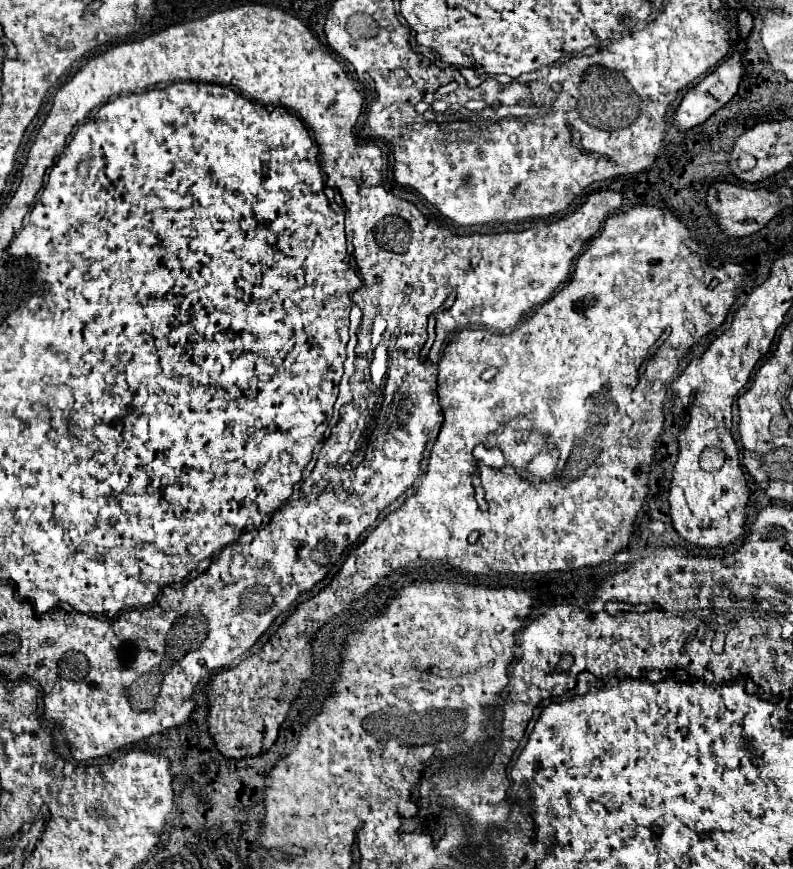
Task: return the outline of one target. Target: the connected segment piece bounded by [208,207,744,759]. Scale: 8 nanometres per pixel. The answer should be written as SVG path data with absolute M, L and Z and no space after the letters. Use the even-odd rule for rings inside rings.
M632 207L632 209L630 209L630 211L628 211L628 213L620 213L620 215L610 215L610 217L608 217L608 219L606 219L606 223L604 223L604 229L602 229L602 233L600 233L600 235L598 235L598 237L596 237L596 239L594 239L594 241L592 241L592 243L590 243L590 247L588 247L588 249L586 249L586 251L584 251L584 253L582 253L582 255L580 255L580 257L578 257L578 261L576 261L576 267L574 267L574 277L572 277L572 281L570 281L570 283L568 283L568 285L566 285L566 287L562 287L562 289L560 289L560 291L558 291L558 293L556 293L556 297L552 297L552 299L550 299L550 301L548 301L548 303L544 303L544 305L542 305L542 307L538 307L538 309L536 309L536 313L534 313L534 315L532 315L532 317L530 317L530 319L528 319L528 321L526 321L526 323L524 323L524 325L520 325L520 327L518 327L518 329L514 329L514 331L512 331L512 333L508 333L508 335L504 335L504 333L490 333L490 331L462 331L462 333L458 333L458 335L456 335L456 337L454 337L454 339L452 339L452 341L450 341L450 345L448 345L448 347L446 347L446 349L444 349L444 355L442 355L442 359L440 359L440 363L438 363L438 371L440 371L440 373L438 373L438 397L440 397L440 405L442 405L442 411L444 411L444 423L442 423L442 429L440 429L440 435L438 435L438 439L436 439L436 441L434 441L434 447L432 447L432 451L430 451L430 459L428 459L428 467L426 467L426 473L424 473L424 475L422 475L422 481L420 481L420 487L418 487L418 489L416 489L416 493L414 493L414 495L412 495L412 497L408 497L408 499L406 499L406 501L404 501L404 505L402 505L402 507L398 507L398 509L396 509L396 511L394 511L394 513L388 513L388 515L386 515L386 517L384 517L384 521L382 521L382 523L380 523L380 525L378 525L378 527L376 527L376 529L374 529L374 531L372 531L372 533L370 533L370 535L368 535L368 537L366 537L366 541L364 541L364 543L362 543L362 545L358 545L358 547L356 547L356 549L352 549L352 551L350 551L350 555L348 555L348 559L346 559L346 561L344 561L344 565L342 565L342 569L340 569L340 573L338 573L338 575L336 575L336 577L334 577L334 579L332 579L332 581L330 581L330 585L326 585L326 587L324 587L324 589L322 589L322 591L320 591L320 593L318 593L318 595L316 595L316 597L312 597L312 599L308 599L308 601L304 601L304 603L300 603L300 605L298 605L298 607L296 607L296 611L294 611L294 613L292 613L292 617L288 617L288 619L286 619L286 621L284 621L284 623L282 623L282 625L280 625L280 629L278 629L278 631L282 631L282 633L276 633L276 635L272 635L272 639L270 639L270 641L268 641L268 643L266 643L266 645L264 645L264 647L262 647L262 651L258 651L258 653L256 653L256 655L250 655L250 657L246 657L246 659L244 659L244 661L240 661L240 663L238 663L238 665L236 665L236 667L228 667L228 669L224 669L224 671L220 671L220 673L216 673L216 675L214 675L214 677L212 677L212 681L210 681L210 689L208 689L208 705L210 705L210 713L208 713L208 729L210 729L210 735L212 735L212 739L214 739L214 741L216 741L216 747L218 747L218 751L220 751L220 753L222 753L222 755L224 755L224 757L236 757L236 759L238 759L238 757L250 757L250 755L260 755L260 753L264 753L264 751L268 751L268 749L270 749L270 747L272 747L272 745L274 745L274 741L276 741L276 739L278 739L278 731L280 731L280 725L282 725L282 723L284 723L284 719L286 719L286 715L288 715L288 711L290 711L290 709L292 709L292 703L294 703L294 701L296 701L296 699L298 699L298 697L300 697L300 691L302 691L302 687L304 687L304 685L306 685L306 681L310 681L310 679L312 679L312 667L314 667L314 663L312 663L312 641L314 641L314 637L316 637L316 633L318 633L318 631L320 631L320 627L324 627L324 625L326 625L326 623L328 623L328 621L332 621L332 619L336 619L336 617L338 617L338 615L342 615L342 613L344 613L344 611L346 611L346 609L350 609L350 603L352 603L352 601L356 601L356 599L360 599L360 597L364 597L364 595L366 595L366 593L368 593L368 591L370 591L370 589L372 589L372 587L376 587L376 585L378 585L378 581L380 581L380 579L382 579L382 577L384 577L384 575L390 575L390 573L394 573L394 571L398 571L398 569L400 569L400 567L408 567L408 565L410 565L410 563L412 563L412 561L419 561L419 559L421 559L421 560L424 560L424 561L444 561L444 563L448 563L448 565L450 565L450 567L454 567L454 569L458 569L458 571L462 571L462 573L468 573L468 575L486 575L486 573L488 573L488 571L496 571L496 573L532 573L532 575L534 575L534 573L552 573L552 571L570 571L570 569L580 569L580 567L588 567L588 565L600 565L600 563L604 563L604 561L610 561L610 559L612 559L612 555L614 555L614 553L618 553L618 551L620 551L620 549L622 549L622 547L626 547L626 545L628 545L628 539L630 539L630 533L632 533L632 525L634 525L634 519L636 519L636 513L638 513L638 511L640 511L640 507L642 507L642 501L644 501L644 497L646 497L646 493L648 493L648 487L646 487L646 485L648 485L648 475L650 475L650 467L652 467L652 455L654 455L654 441L656 441L656 439L658 439L658 435L660 435L660 431L662 431L662 429L665 429L665 424L664 424L664 417L663 417L663 415L664 415L664 403L666 403L666 401L668 401L668 399L670 399L670 383L672 383L672 379L674 379L674 375L676 375L676 371L678 371L678 365L680 365L680 359L682 359L682 357L684 357L684 355L686 355L686 351L688 351L688 349L690 349L690 347L692 347L692 345L694 345L694 344L696 344L696 343L697 343L697 342L698 342L698 341L700 341L700 340L701 340L701 339L702 339L702 337L704 337L704 336L705 336L705 335L707 335L707 334L709 334L709 333L710 333L710 331L714 331L714 329L716 329L716 327L720 327L720 325L722 325L722 323L724 323L724 319L726 319L726 313L728 313L728 309L730 309L730 307L732 307L732 303L734 303L734 299L736 299L736 297L734 297L734 289L736 289L736 287L738 287L738 283L740 283L740 279L742 279L742 277L744 277L744 267L740 267L740 265L734 265L734 263L726 263L726 267L724 267L724 265L722 265L722 267L712 267L712 265L710 265L710 263L706 263L706 261L704 261L704 259L700 259L700 255L696 255L696 253L692 253L692 251L690 251L690 249L689 249L689 248L688 248L688 247L687 247L687 246L686 246L686 244L685 244L685 241L686 241L686 238L690 238L690 237L691 237L691 234L690 234L690 233L688 233L688 229L686 229L686 225L684 225L684 223L680 223L680 221L678 221L678 219L674 219L674 215L672 215L672 213L670 213L670 211L664 211L664 209L660 209L660 207ZM668 326L670 326L670 327L671 327L671 328L672 328L672 333L670 333L670 335L668 335L668 339L666 339L666 341L664 341L664 343L662 343L662 345L660 345L660 347L658 347L658 351L656 351L656 355L654 355L654 357L650 357L650 361L648 361L648 365L646 365L646 369L644 369L644 373L642 373L642 375L640 375L640 377L638 377L638 385L636 385L636 371L638 371L638 367L640 367L640 363L642 363L642 359L644 359L644 357L646 357L646 355L648 355L648 347L650 347L650 345L654 345L654 343L656 343L656 339L658 339L658 337L660 337L660 335L662 335L662 333L664 333L664 331L666 331L666 327L668 327ZM492 365L494 365L494 368L496 368L496 369L497 369L497 370L498 370L498 375L496 375L496 377L494 377L494 379L492 379L492 381L482 381L482 379L480 379L480 375L482 375L482 373L484 373L484 371L486 371L486 369L490 369L490 367L492 367ZM622 385L624 385L624 386L627 386L627 387L630 387L630 386L629 386L629 385L636 385L636 387L634 387L634 409L633 409L633 408L621 408L621 409L625 409L625 410L618 410L618 408L620 408L620 406L618 406L618 405L616 405L616 395L618 395L618 393L616 393L616 392L615 392L615 391L618 391L618 389L620 389L620 388L619 388L619 387L622 387ZM480 415L482 415L482 417L484 417L484 415L488 415L488 425L486 425L486 421L484 421L484 419L480 419ZM546 437L550 437L550 439L552 439L552 443L556 443L556 445L558 445L558 451L559 451L559 452L558 452L558 453L559 453L559 456L558 456L558 461L557 461L557 467L556 467L556 469L557 469L557 472L558 472L558 473L560 473L560 479L554 479L554 481L544 481L544 483L540 483L540 485L536 485L536 483L534 483L534 481L530 481L530 479L528 479L528 477L524 477L524 475L520 475L520 473L516 473L516 471L514 471L514 469L510 469L510 471L502 471L502 469L491 469L491 468L490 468L490 467L488 467L488 466L479 466L479 478L480 478L480 481L481 481L481 485L482 485L482 489L484 489L484 495L486 495L486 503L488 503L488 511L480 511L480 509L478 509L478 503L476 503L476 499L474 499L474 488L473 488L473 485L472 485L472 476L473 476L473 474L474 474L474 472L475 472L475 467L476 467L476 466L474 466L474 465L475 465L475 460L474 460L474 457L472 457L472 449L474 449L474 447L476 447L476 445L486 445L486 447L494 447L494 445L498 445L498 447L500 447L500 449L502 449L502 451L504 451L504 455L506 455L506 461L508 461L508 463L510 463L510 465L516 465L516 467L520 467L520 465L526 465L526 463L528 463L528 461L530 461L530 459L532 459L532 457L534 457L534 455L538 455L538 453L540 453L540 449L542 449L542 447L544 447L544 445L546 445Z

